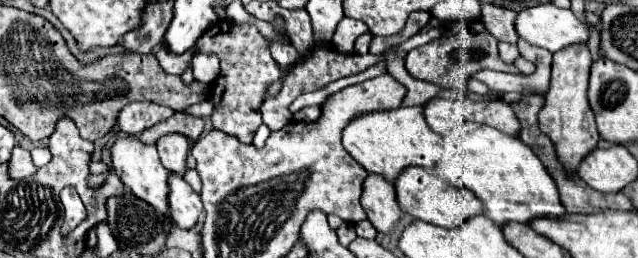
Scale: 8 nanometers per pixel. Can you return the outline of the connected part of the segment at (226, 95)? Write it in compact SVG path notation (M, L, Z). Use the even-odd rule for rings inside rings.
M220 21L198 39L196 47L200 53L214 51L222 63L222 81L218 81L222 89L214 89L210 93L212 101L216 101L214 111L210 115L212 127L240 139L240 143L252 143L256 129L262 125L260 105L264 101L264 91L268 83L276 81L282 75L280 67L268 53L268 41L258 33L256 25L236 25L230 21Z

